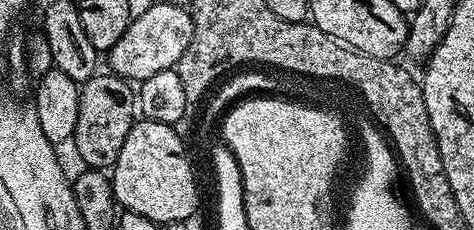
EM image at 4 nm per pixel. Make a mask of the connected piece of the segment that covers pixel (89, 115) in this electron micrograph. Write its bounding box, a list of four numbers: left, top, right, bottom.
[73,74,136,170]

